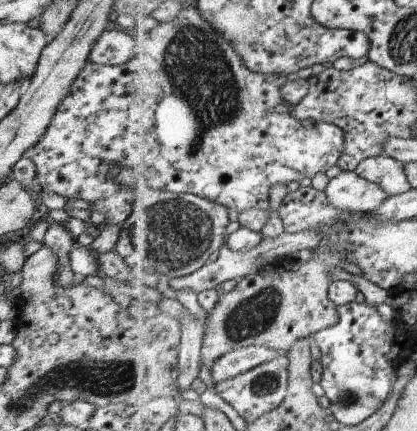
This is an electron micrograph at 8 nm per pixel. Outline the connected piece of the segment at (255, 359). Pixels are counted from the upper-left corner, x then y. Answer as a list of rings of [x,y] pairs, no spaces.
[[[266,346],[244,347],[222,356],[211,368],[211,377],[214,384],[222,383],[247,371],[257,368],[264,362],[272,361],[278,356],[289,356],[289,352],[276,349],[270,351]]]

